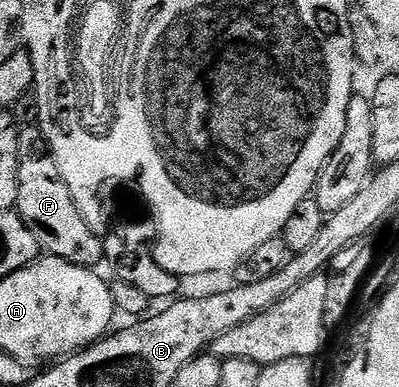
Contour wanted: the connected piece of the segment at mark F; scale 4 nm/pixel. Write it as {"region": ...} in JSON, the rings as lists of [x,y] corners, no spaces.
{"region":[[[38,125],[24,126],[19,132],[19,168],[17,177],[21,186],[17,188],[17,210],[25,225],[37,237],[40,248],[47,255],[56,255],[58,259],[69,261],[73,265],[81,265],[92,269],[98,268],[104,262],[103,241],[100,232],[90,227],[91,223],[86,215],[77,209],[77,201],[73,201],[73,193],[69,193],[69,185],[61,177],[57,169],[57,161],[51,155],[51,147],[43,136],[43,130]]]}

